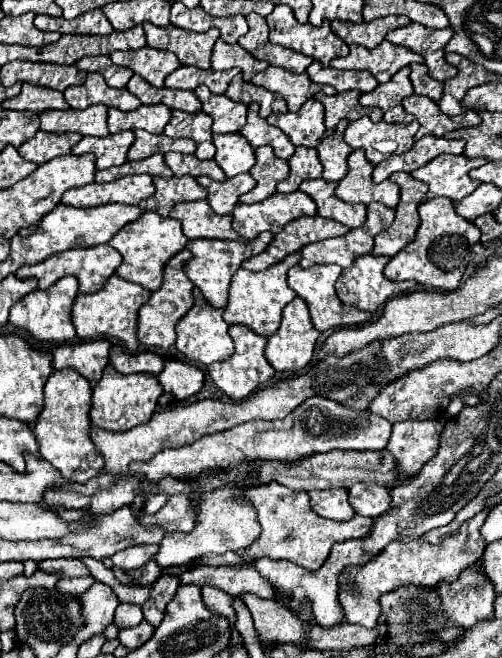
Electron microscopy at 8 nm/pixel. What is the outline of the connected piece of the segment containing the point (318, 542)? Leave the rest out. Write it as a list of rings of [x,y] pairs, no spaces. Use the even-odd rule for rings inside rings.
[[[275,482],[251,488],[247,492],[247,498],[257,508],[257,514],[259,514],[257,518],[263,528],[259,540],[255,544],[251,544],[247,548],[247,552],[255,558],[259,558],[259,556],[269,556],[271,560],[285,558],[307,570],[317,570],[319,566],[323,566],[323,562],[327,560],[329,550],[335,542],[363,538],[363,536],[367,536],[367,532],[371,530],[371,524],[373,524],[371,518],[363,518],[357,514],[347,522],[333,522],[333,520],[321,518],[319,514],[315,514],[311,510],[307,492],[303,492],[303,490],[295,492],[295,490],[275,484]]]

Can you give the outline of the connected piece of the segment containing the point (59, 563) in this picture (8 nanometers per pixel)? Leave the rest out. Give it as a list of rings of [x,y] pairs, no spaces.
[[[43,560],[39,562],[39,568],[45,572],[59,572],[63,578],[73,578],[73,576],[89,576],[87,566],[81,560]]]

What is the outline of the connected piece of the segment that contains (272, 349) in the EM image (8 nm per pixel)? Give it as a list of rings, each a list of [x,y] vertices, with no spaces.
[[[295,298],[283,310],[279,330],[267,338],[265,356],[277,372],[301,370],[311,362],[319,332],[311,324],[309,308],[303,298]]]

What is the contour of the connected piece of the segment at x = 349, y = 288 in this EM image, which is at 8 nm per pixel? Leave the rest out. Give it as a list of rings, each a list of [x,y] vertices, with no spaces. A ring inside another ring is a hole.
[[[361,256],[351,268],[343,270],[335,288],[343,304],[375,312],[381,304],[403,290],[403,284],[385,278],[383,268],[391,256]]]

